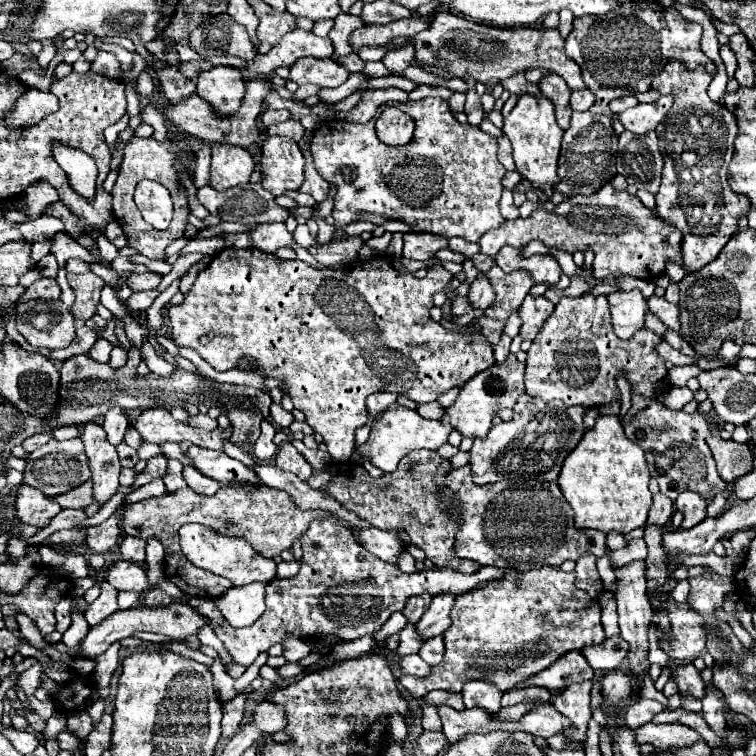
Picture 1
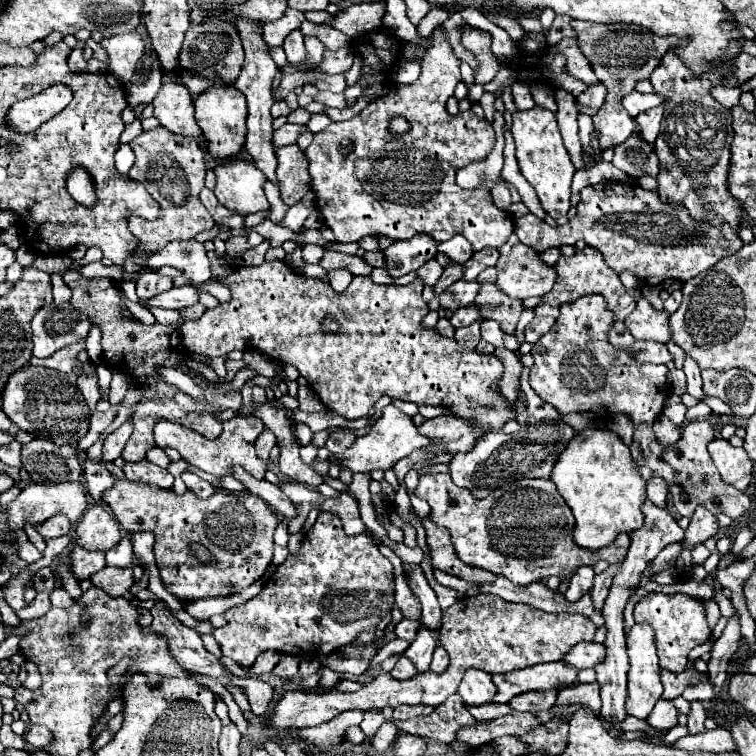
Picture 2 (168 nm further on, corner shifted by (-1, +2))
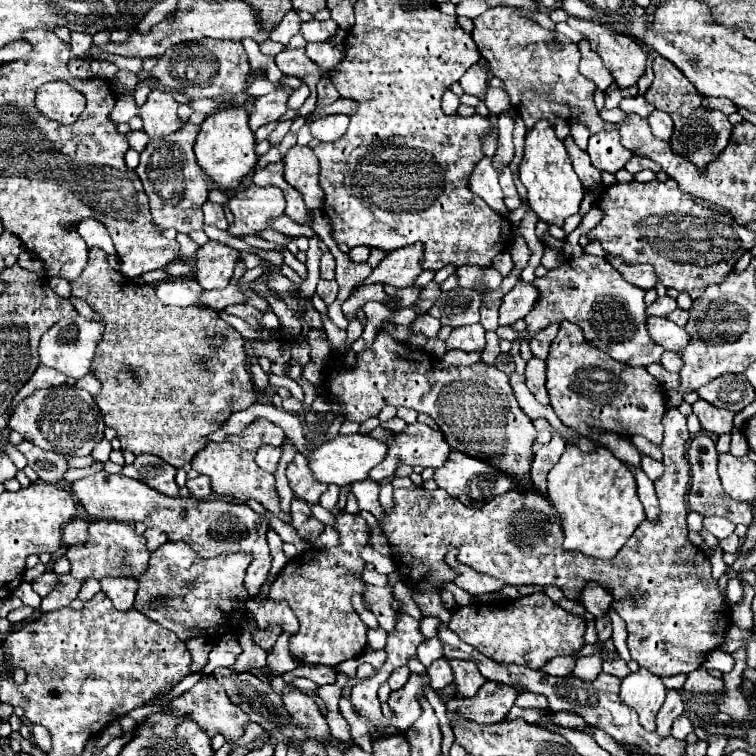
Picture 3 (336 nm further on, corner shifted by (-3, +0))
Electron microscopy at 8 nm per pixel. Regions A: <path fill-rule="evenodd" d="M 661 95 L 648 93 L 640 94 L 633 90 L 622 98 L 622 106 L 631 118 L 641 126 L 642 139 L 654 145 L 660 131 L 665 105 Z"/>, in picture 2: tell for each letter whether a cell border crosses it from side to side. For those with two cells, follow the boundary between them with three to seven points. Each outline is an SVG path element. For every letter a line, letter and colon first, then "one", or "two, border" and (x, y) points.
A: two, border (662, 103), (639, 113), (634, 118)

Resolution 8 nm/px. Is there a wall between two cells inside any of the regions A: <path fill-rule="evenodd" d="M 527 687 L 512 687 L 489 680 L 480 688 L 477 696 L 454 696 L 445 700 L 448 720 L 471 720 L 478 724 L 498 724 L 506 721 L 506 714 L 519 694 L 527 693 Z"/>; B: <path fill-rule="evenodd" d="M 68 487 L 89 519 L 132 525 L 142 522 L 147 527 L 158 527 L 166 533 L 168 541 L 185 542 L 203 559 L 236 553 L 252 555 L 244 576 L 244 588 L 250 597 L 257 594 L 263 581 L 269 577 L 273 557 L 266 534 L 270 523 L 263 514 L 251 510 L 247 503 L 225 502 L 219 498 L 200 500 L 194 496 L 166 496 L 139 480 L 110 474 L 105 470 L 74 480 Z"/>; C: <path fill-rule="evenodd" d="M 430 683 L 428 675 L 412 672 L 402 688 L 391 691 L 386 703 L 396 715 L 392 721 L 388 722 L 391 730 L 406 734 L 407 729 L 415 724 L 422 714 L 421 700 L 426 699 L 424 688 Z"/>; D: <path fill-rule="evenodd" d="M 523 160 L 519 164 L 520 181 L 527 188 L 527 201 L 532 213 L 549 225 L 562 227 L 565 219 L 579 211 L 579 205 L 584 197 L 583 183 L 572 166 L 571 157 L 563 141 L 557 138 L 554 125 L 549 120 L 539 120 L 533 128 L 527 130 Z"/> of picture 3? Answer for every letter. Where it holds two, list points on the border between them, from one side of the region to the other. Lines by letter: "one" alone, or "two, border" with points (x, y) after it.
A: one
B: one
C: one
D: one

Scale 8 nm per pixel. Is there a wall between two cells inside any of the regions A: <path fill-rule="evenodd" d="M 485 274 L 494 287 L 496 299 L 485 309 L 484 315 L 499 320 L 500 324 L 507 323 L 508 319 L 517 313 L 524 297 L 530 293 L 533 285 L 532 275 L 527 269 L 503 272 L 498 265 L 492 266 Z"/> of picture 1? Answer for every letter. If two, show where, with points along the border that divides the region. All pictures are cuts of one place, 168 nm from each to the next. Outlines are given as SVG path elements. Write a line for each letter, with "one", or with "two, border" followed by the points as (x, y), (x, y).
A: one

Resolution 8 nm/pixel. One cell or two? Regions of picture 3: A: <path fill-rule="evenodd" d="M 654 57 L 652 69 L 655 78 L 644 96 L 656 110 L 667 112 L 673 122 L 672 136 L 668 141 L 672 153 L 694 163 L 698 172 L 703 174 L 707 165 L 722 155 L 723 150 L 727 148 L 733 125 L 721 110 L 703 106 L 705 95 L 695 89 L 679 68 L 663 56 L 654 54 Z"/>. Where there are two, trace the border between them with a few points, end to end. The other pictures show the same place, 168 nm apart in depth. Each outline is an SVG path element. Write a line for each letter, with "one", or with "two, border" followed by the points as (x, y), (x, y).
A: one

